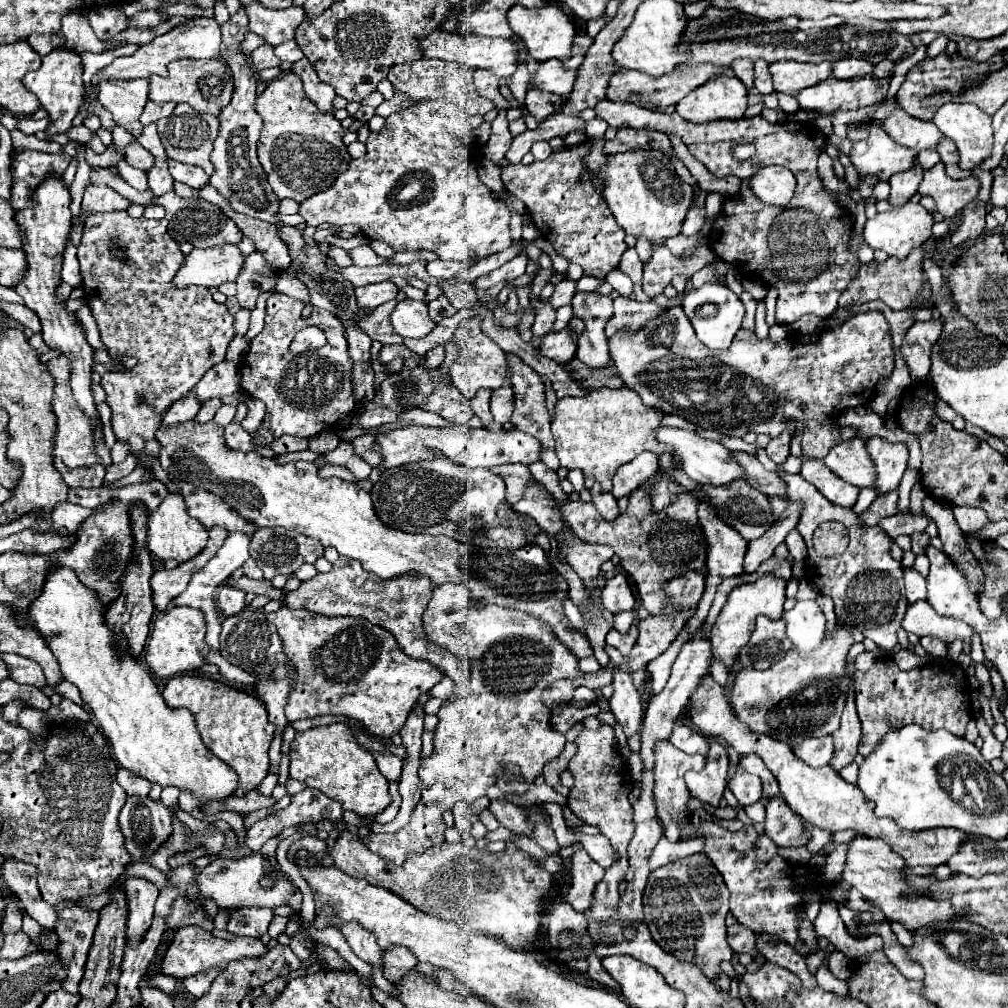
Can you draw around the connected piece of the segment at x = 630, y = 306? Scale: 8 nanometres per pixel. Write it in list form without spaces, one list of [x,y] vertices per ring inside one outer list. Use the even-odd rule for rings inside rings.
[[[617,297],[615,299],[615,315],[609,319],[605,327],[605,335],[611,337],[617,331],[629,331],[635,333],[645,327],[645,323],[653,317],[657,317],[661,309],[653,301],[631,301],[629,297]]]

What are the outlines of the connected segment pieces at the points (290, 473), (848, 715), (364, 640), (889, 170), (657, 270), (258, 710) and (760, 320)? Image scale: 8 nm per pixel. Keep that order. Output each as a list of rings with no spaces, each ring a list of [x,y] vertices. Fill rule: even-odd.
[[[185,421],[177,425],[161,425],[155,433],[161,443],[159,461],[163,469],[179,479],[197,483],[221,495],[241,517],[257,523],[257,527],[285,527],[297,533],[315,537],[323,547],[335,547],[339,555],[357,559],[363,569],[377,579],[393,579],[401,575],[429,577],[433,587],[443,583],[461,583],[469,591],[469,601],[475,605],[499,605],[515,611],[529,613],[531,617],[549,623],[557,639],[577,657],[591,657],[593,647],[589,637],[565,623],[563,599],[569,595],[567,581],[547,561],[539,545],[523,549],[469,549],[450,537],[439,535],[413,535],[391,529],[379,521],[373,511],[371,495],[359,485],[339,477],[321,479],[319,467],[307,461],[277,463],[261,457],[257,451],[233,451],[219,437],[223,427],[215,421],[205,425]]]
[[[853,687],[849,689],[849,703],[845,705],[845,711],[841,715],[841,727],[831,735],[835,743],[835,757],[831,759],[829,767],[837,773],[850,765],[858,753],[859,741],[861,741],[861,723],[857,719],[855,711],[855,697]]]
[[[285,605],[275,613],[267,613],[267,619],[269,623],[277,625],[279,637],[283,639],[283,651],[287,655],[287,661],[297,671],[295,687],[291,689],[289,701],[285,705],[285,715],[289,721],[317,715],[345,715],[361,721],[373,735],[391,737],[403,727],[417,697],[421,693],[427,693],[433,685],[437,685],[443,679],[439,667],[431,665],[429,661],[411,659],[401,651],[401,647],[389,631],[365,619],[325,617],[319,613],[311,613],[307,609],[289,609]]]
[[[871,125],[865,141],[853,143],[851,161],[861,175],[877,175],[887,181],[897,171],[909,171],[917,163],[917,153],[909,147],[895,143],[881,127]]]
[[[707,245],[693,251],[691,257],[675,257],[667,247],[655,247],[651,261],[645,265],[643,271],[643,291],[653,299],[655,295],[663,293],[665,285],[671,283],[675,275],[693,275],[713,259],[715,253]]]
[[[199,675],[173,677],[165,685],[163,699],[169,707],[187,707],[193,713],[197,731],[205,747],[239,775],[239,789],[235,791],[235,795],[245,795],[247,791],[255,789],[269,773],[267,751],[275,731],[267,721],[267,709],[261,699]]]
[[[759,301],[759,305],[757,305],[757,317],[755,317],[755,321],[757,321],[757,329],[755,331],[757,331],[759,339],[765,339],[769,335],[769,325],[765,321],[765,313],[767,313],[765,301]]]

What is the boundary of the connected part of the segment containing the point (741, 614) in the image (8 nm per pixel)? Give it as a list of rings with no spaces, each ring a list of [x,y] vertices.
[[[765,575],[751,585],[741,585],[731,591],[727,605],[721,609],[715,625],[713,625],[713,659],[721,661],[727,669],[733,667],[739,651],[749,643],[751,633],[755,631],[755,619],[765,615],[769,619],[779,619],[783,615],[785,603],[785,581],[775,575]]]

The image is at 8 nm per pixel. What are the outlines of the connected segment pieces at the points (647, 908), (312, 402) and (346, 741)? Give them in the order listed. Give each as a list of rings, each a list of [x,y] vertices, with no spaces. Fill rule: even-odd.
[[[691,855],[651,871],[643,895],[643,911],[651,937],[663,951],[699,967],[711,983],[725,993],[729,991],[731,979],[721,971],[721,963],[731,961],[733,957],[725,931],[729,891],[707,855]]]
[[[273,293],[267,301],[267,315],[265,315],[265,327],[263,331],[251,339],[251,347],[249,353],[245,355],[245,359],[241,361],[239,369],[241,369],[241,389],[245,393],[249,393],[255,399],[261,399],[267,405],[267,413],[263,419],[263,425],[257,431],[257,437],[253,439],[255,447],[269,447],[273,439],[281,437],[281,435],[297,435],[297,437],[315,437],[319,433],[331,431],[339,421],[343,421],[345,417],[349,417],[351,413],[355,413],[357,407],[357,399],[353,395],[353,359],[349,357],[348,343],[345,343],[344,327],[341,321],[329,311],[321,311],[321,309],[313,309],[311,315],[305,317],[303,315],[305,303],[293,297],[287,297],[283,293]],[[306,326],[321,327],[327,335],[327,345],[319,347],[319,349],[311,349],[305,353],[291,353],[290,345],[296,335],[303,327]]]
[[[343,723],[313,727],[297,733],[291,743],[289,773],[293,779],[301,779],[307,787],[323,791],[327,797],[341,801],[343,811],[355,811],[357,815],[377,815],[391,803],[389,783],[379,773],[375,757],[367,751],[353,731]]]

